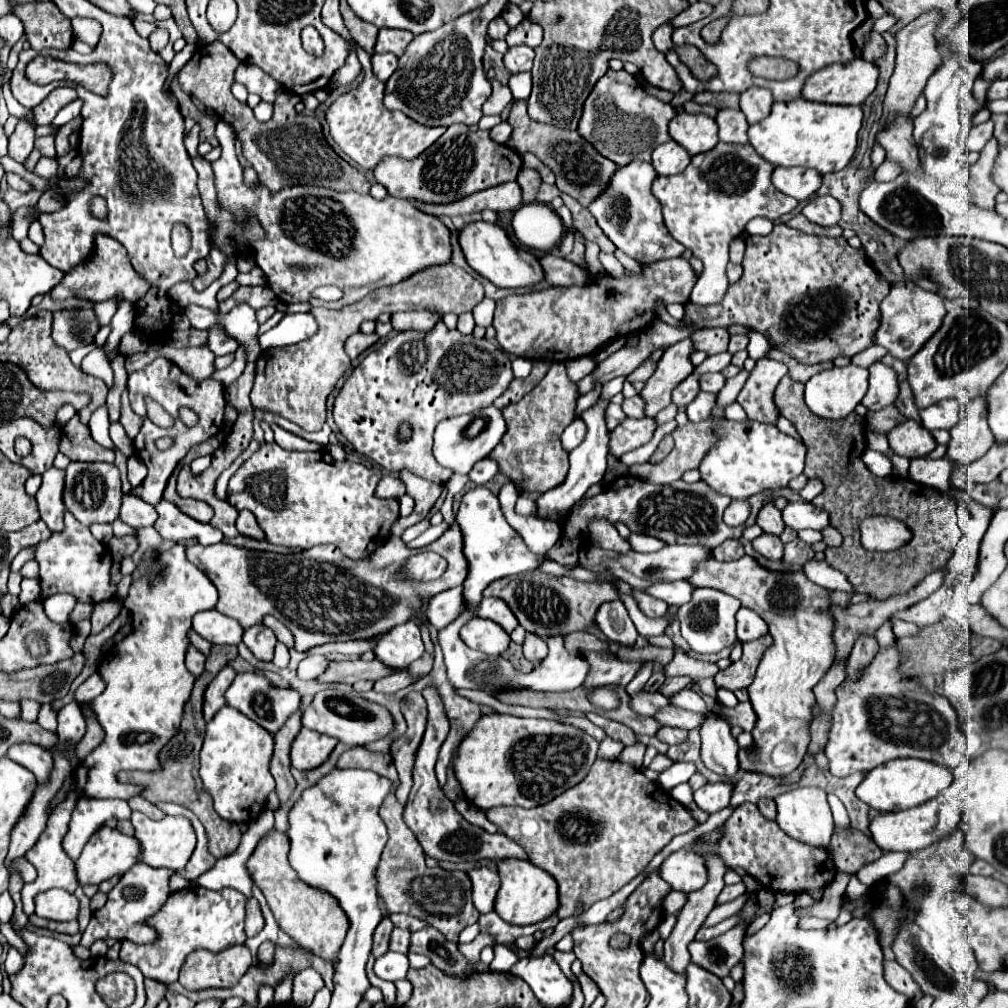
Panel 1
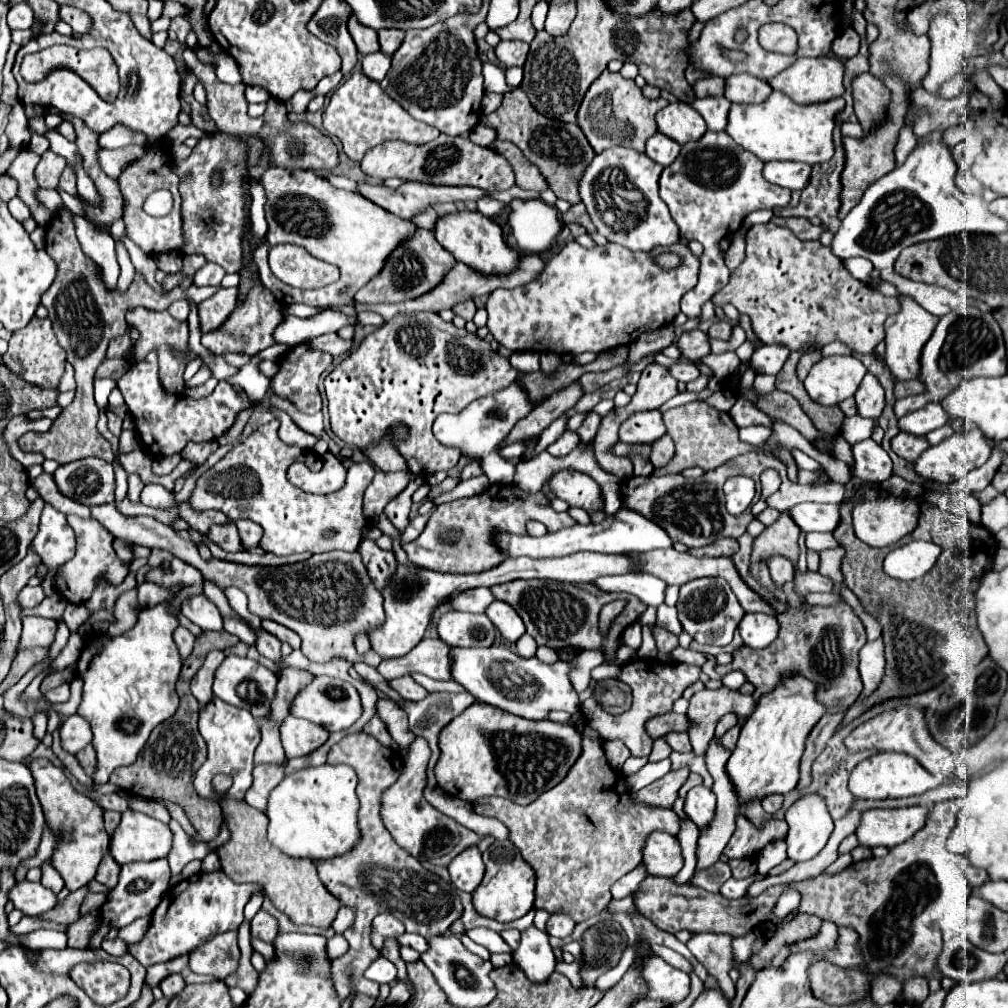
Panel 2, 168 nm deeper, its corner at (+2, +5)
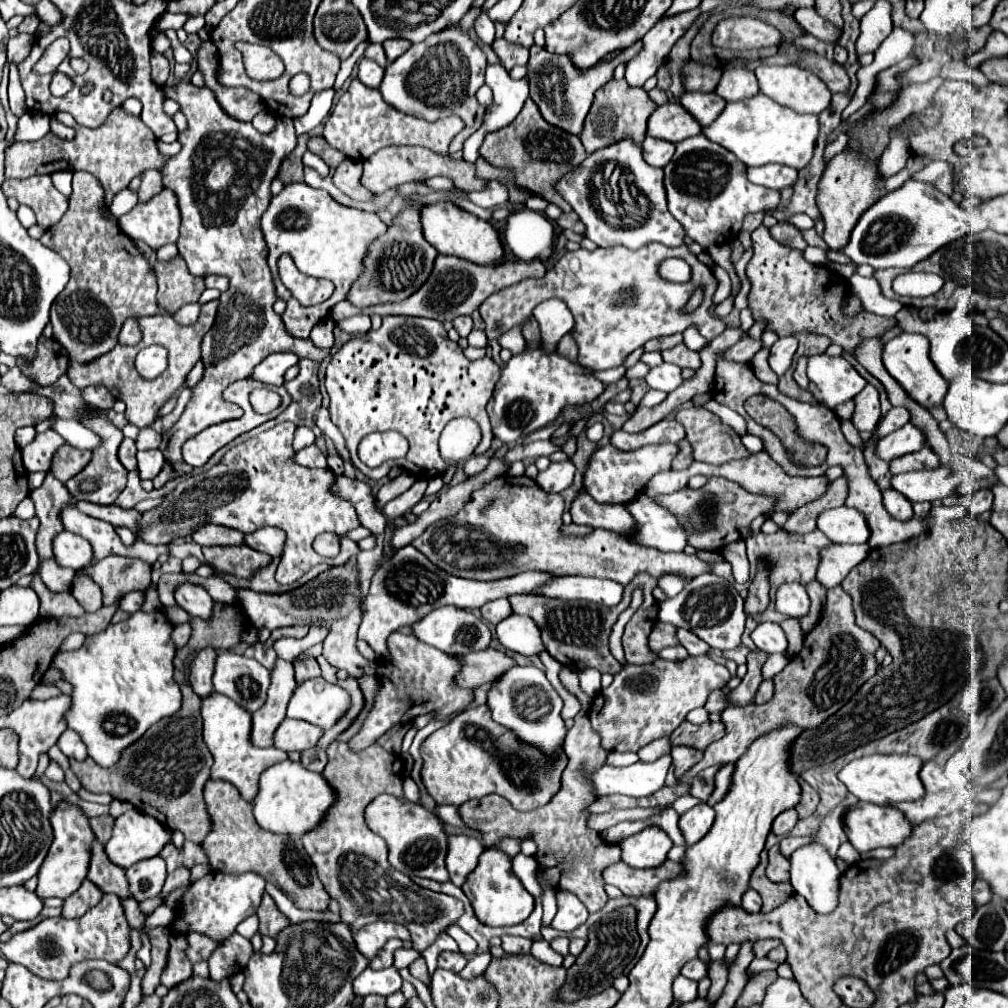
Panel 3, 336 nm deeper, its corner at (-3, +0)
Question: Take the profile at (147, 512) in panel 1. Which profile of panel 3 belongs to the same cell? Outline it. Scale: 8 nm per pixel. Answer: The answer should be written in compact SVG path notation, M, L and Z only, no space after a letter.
M144 450L138 452L138 472L140 478L154 478L164 464L164 456L160 450Z

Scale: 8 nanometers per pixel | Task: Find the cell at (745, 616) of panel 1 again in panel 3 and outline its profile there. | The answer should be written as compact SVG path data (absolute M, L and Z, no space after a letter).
M774 622L758 624L756 630L752 632L752 640L760 650L764 650L768 654L786 652L786 648L788 648L788 638L786 638L784 630L780 628L780 624L774 624Z

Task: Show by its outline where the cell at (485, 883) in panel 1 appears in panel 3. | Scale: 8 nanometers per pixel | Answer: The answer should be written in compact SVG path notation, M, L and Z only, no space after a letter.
M448 834L448 838L450 838L450 850L446 854L446 868L450 872L452 882L456 886L462 886L468 874L478 864L484 846L478 838L468 834Z

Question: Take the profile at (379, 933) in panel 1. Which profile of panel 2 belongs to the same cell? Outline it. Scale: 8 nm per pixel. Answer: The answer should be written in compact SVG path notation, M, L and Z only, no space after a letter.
M387 937L387 939L385 939L385 945L381 947L381 955L395 963L395 967L399 969L397 979L405 981L405 983L407 983L407 987L409 987L409 991L411 991L411 983L409 983L407 973L405 973L405 961L399 957L399 943L397 943L397 939L395 939L395 937Z

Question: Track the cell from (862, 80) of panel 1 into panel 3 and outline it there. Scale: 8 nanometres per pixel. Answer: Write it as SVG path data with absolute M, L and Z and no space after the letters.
M780 53L763 59L760 66L756 66L756 70L754 70L754 74L758 78L760 92L766 94L768 98L772 98L774 102L782 104L782 106L792 108L798 114L820 114L822 110L826 110L830 106L830 98L832 98L828 86L818 76L814 76L812 72L796 68L796 64L780 63L779 58L777 58L778 55Z

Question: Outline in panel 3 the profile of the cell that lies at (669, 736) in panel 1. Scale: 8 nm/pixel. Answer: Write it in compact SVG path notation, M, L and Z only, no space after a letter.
M676 746L672 748L672 758L674 758L674 774L676 774L676 780L680 782L682 776L698 762L702 760L702 752L700 750L694 750L694 748L686 748L686 746Z

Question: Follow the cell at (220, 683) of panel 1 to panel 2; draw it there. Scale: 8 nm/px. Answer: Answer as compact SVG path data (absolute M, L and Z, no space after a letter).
M211 651L203 663L203 667L197 671L197 675L191 681L191 693L195 695L195 699L199 701L199 705L207 705L213 699L213 673L217 671L217 665L221 665L221 661L225 659L223 651Z

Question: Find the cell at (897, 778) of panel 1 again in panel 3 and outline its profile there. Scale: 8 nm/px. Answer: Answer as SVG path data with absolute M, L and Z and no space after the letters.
M872 754L872 756L862 756L846 764L840 772L838 778L840 782L848 788L850 794L854 794L862 802L872 802L872 804L898 804L906 800L918 800L922 794L926 794L922 780L918 776L922 768L922 758L918 756L902 756L902 754Z

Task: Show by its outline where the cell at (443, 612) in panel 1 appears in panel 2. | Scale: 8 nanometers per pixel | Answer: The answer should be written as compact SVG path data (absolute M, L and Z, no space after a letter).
M487 587L481 589L467 589L465 593L459 593L457 597L451 597L447 603L451 609L457 611L471 611L471 613L485 613L485 607L495 601L491 591Z

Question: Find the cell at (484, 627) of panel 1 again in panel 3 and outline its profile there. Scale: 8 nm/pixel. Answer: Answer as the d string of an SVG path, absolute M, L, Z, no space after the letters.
M442 606L432 610L432 614L426 614L426 618L420 618L418 622L414 622L412 634L424 642L430 644L446 654L470 654L470 652L478 652L488 648L490 644L490 628L486 626L486 622L482 618L476 618L470 610L462 610L462 608L454 608L454 606Z

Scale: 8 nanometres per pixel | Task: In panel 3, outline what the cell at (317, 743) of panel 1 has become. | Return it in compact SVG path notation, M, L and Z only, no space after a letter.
M284 718L274 734L274 746L286 752L292 752L292 750L302 752L312 748L320 740L320 736L322 736L322 730L318 726L302 720Z

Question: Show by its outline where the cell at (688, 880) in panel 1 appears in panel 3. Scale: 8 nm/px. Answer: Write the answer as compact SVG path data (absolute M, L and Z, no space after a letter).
M646 828L618 842L622 860L632 868L654 868L666 860L672 840L660 828Z

